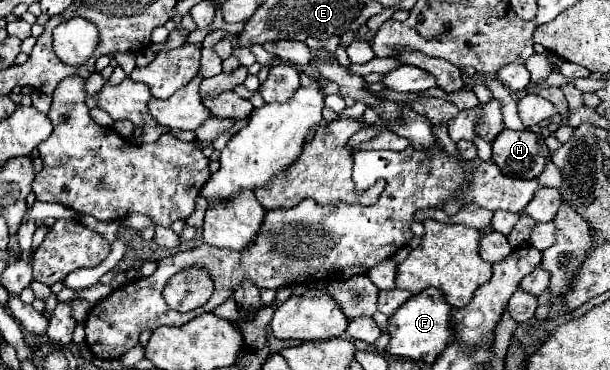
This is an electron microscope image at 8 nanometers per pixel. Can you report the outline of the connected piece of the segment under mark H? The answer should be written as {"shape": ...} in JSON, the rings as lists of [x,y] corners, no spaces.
{"shape":[[[505,128],[493,140],[493,162],[507,176],[537,178],[549,160],[551,150],[537,132]]]}

